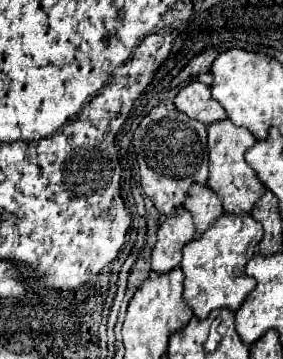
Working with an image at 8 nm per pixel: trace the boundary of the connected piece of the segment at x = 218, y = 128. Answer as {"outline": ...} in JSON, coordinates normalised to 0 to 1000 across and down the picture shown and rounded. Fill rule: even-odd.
{"outline":[[[809,331],[739,348],[739,521],[781,549],[795,593],[887,593],[894,571],[922,554],[922,538],[936,538],[936,521],[908,504],[908,487],[866,448],[866,421],[894,398],[901,382]]]}

